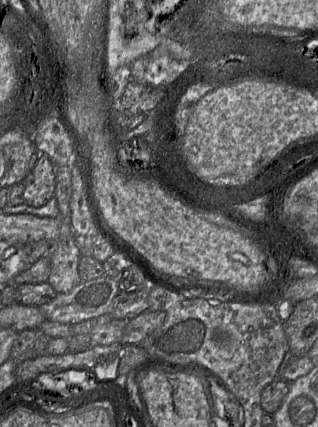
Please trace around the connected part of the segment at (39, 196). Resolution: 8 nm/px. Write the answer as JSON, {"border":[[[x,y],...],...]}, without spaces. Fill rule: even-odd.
{"border":[[[39,154],[36,164],[23,182],[25,203],[34,207],[45,205],[55,196],[55,165],[47,155]]]}

